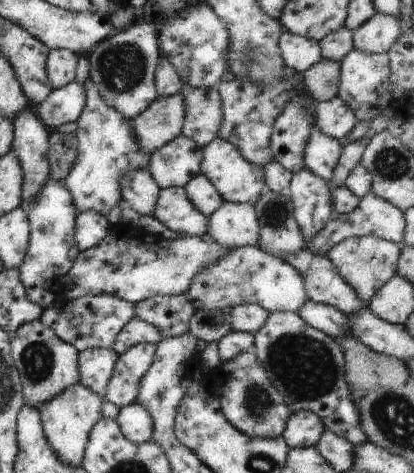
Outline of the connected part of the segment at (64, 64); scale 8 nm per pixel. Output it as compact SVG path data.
M64 49L48 50L45 73L52 90L58 90L74 81L77 56Z

